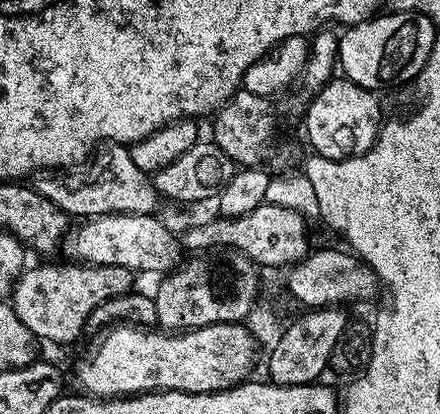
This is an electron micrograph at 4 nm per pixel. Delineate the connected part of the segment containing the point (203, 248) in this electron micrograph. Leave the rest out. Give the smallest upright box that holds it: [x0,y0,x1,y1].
[180,202,312,269]

